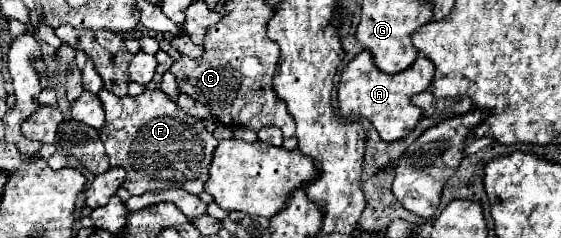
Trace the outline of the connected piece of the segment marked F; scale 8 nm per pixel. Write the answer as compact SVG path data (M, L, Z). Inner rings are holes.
M107 90L99 92L99 98L105 108L107 124L101 134L101 142L105 144L107 158L111 166L123 168L127 172L125 188L133 194L145 194L145 192L157 192L157 190L167 190L167 188L183 188L191 194L201 194L203 186L209 176L209 166L211 166L211 156L213 150L217 148L219 140L205 130L203 122L187 116L173 100L169 100L161 90L147 90L141 96L115 96Z

